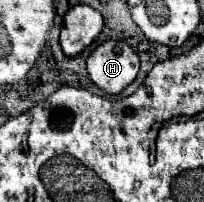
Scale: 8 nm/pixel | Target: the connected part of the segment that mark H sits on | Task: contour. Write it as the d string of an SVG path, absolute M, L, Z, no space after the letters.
M108 39L90 51L86 65L90 79L102 91L116 95L136 79L140 59L126 41Z

